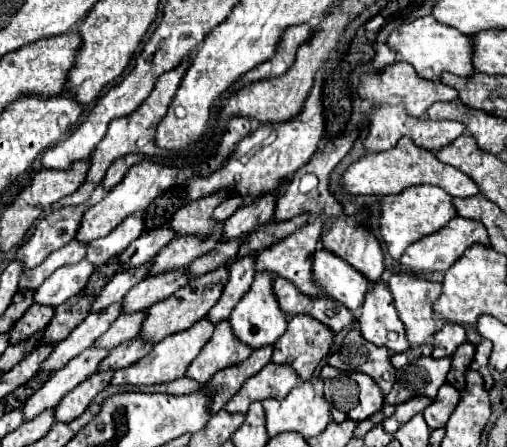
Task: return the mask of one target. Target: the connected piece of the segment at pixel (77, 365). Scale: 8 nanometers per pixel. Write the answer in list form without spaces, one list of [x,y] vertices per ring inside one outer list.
[[[88,348],[84,352],[80,352],[76,358],[72,358],[64,368],[56,370],[48,382],[34,392],[26,404],[24,404],[24,414],[26,420],[36,418],[40,412],[58,406],[58,402],[70,392],[74,390],[80,382],[84,382],[92,372],[98,370],[100,362],[108,356],[106,348]]]

